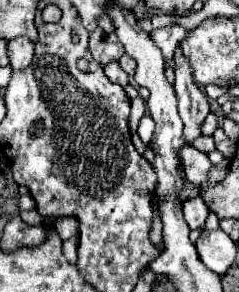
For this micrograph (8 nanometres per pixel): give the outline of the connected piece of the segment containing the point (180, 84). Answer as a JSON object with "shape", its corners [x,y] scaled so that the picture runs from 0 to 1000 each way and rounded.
{"shape":[[[753,161],[728,182],[728,250],[736,250],[728,305],[736,305],[736,332],[745,332],[745,380],[770,414],[770,469],[795,490],[820,469],[837,469],[837,428],[845,428],[854,401],[879,387],[870,332],[820,291],[803,223],[770,195]]]}

